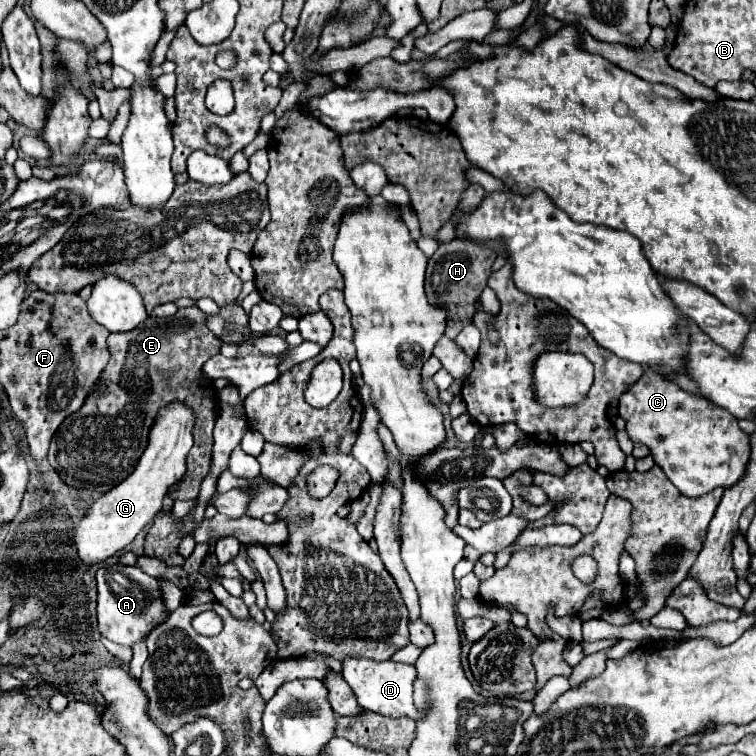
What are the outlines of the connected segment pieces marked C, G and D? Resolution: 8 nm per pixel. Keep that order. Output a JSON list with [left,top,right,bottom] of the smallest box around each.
[[620,371,750,497],[76,401,196,563],[342,655,420,719]]

